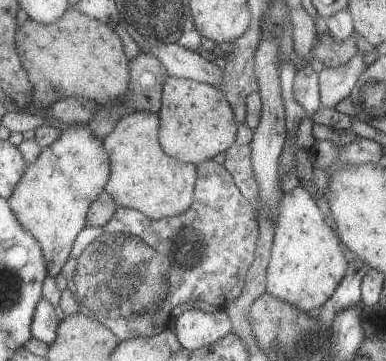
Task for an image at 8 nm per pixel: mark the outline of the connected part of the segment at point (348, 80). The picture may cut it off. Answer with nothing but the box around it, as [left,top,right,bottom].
[320,51,368,108]

